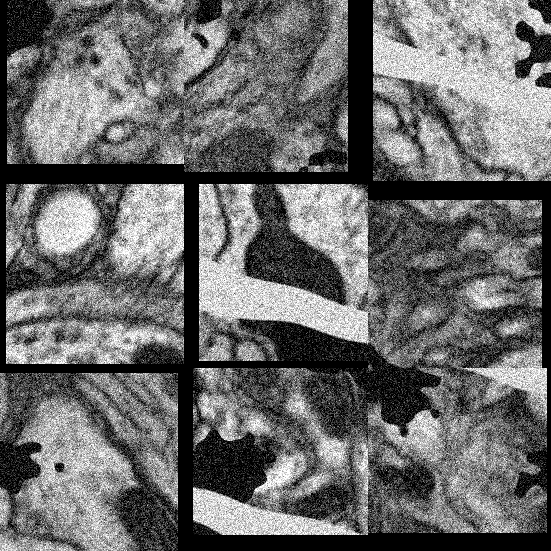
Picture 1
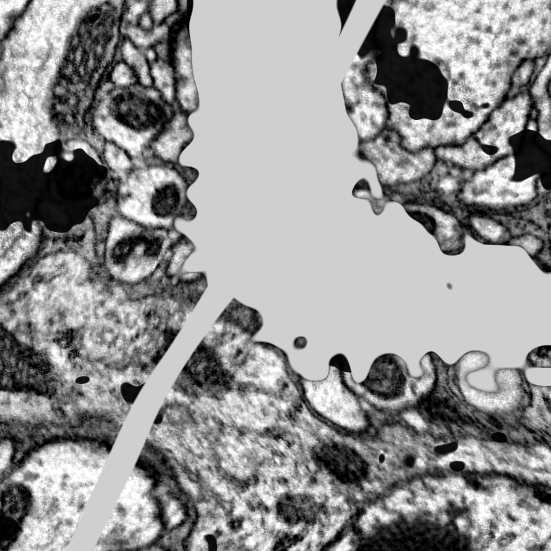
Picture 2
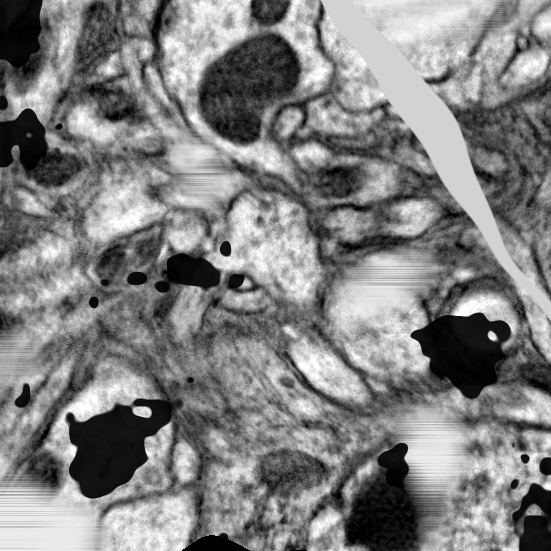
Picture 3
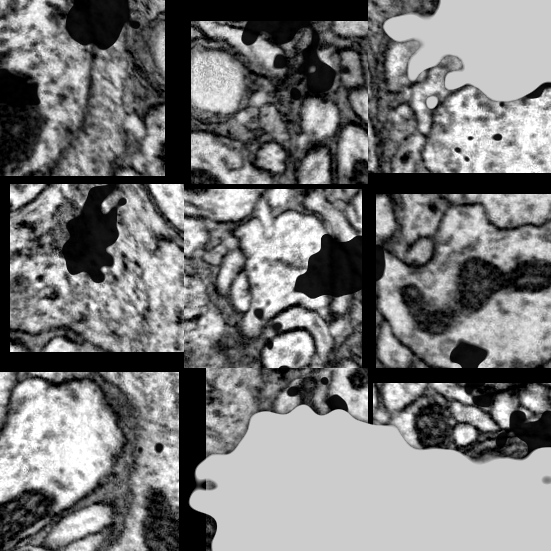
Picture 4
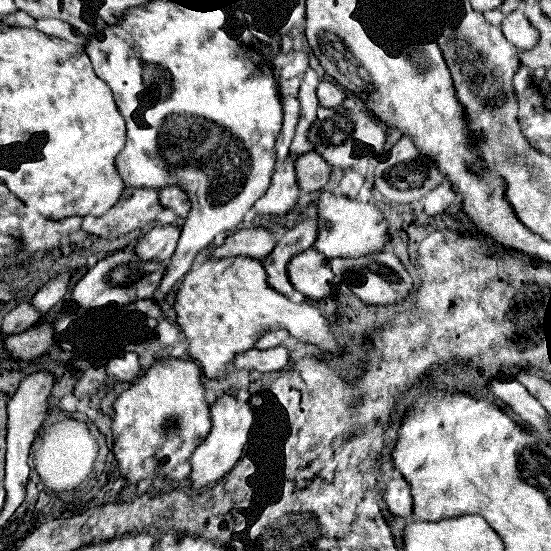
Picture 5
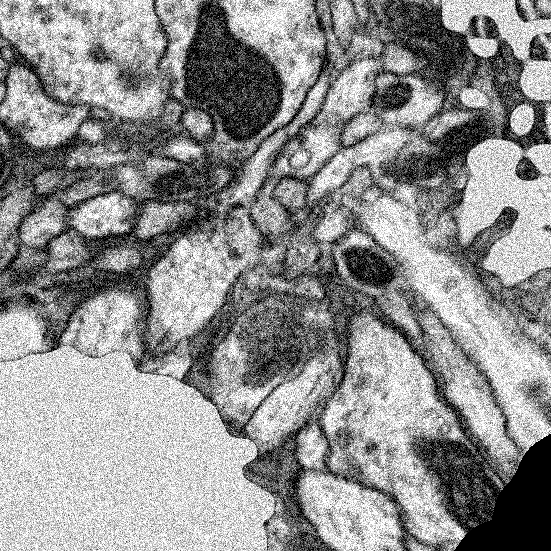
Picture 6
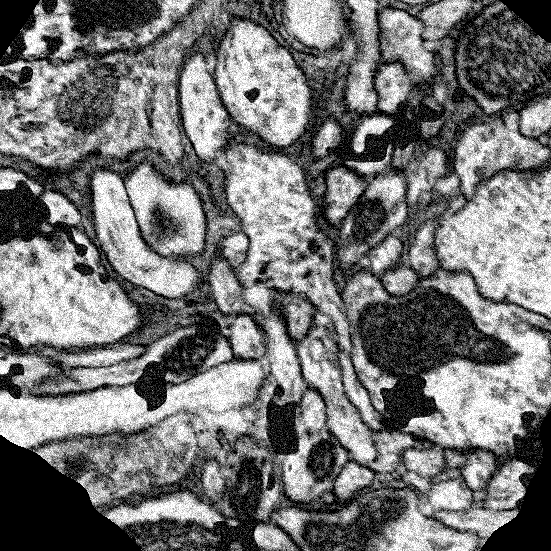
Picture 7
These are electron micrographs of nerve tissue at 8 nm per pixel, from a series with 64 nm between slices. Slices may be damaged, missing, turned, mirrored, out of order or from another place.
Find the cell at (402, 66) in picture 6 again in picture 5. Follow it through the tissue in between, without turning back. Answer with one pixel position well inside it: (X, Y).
(329, 94)

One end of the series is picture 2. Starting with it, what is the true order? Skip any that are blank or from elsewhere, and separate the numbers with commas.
2, 4, 5, 3, 1, 7, 6

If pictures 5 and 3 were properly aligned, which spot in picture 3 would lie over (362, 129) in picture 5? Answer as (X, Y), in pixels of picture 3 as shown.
(94, 109)

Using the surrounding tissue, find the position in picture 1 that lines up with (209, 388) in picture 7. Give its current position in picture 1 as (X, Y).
(427, 448)

